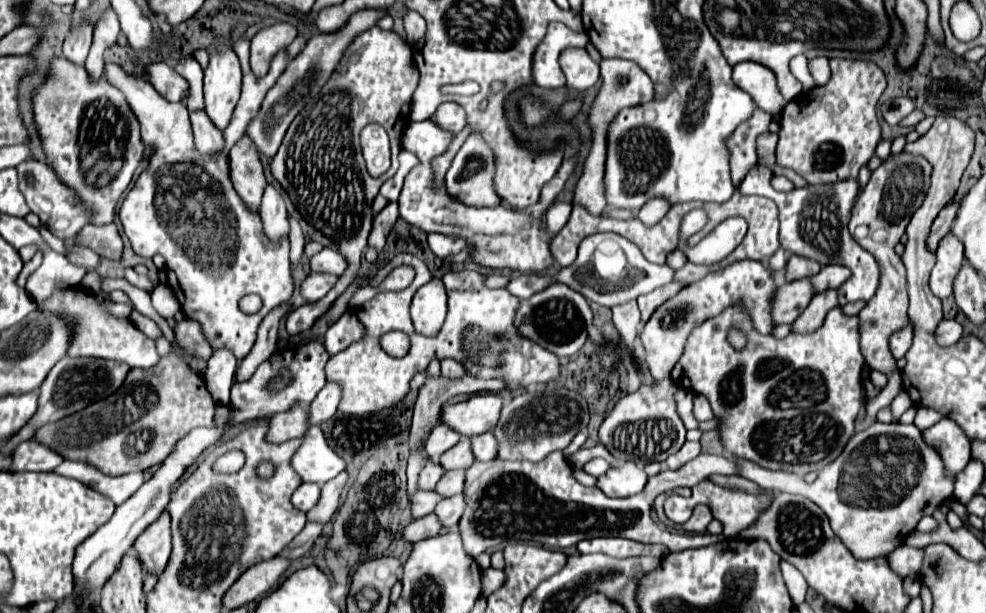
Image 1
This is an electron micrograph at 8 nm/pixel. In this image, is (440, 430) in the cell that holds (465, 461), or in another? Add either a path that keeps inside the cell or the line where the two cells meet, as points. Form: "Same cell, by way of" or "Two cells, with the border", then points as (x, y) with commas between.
Two cells, with the border (439, 460), (443, 456), (443, 453), (445, 453), (445, 451), (451, 450), (462, 439), (462, 436)

